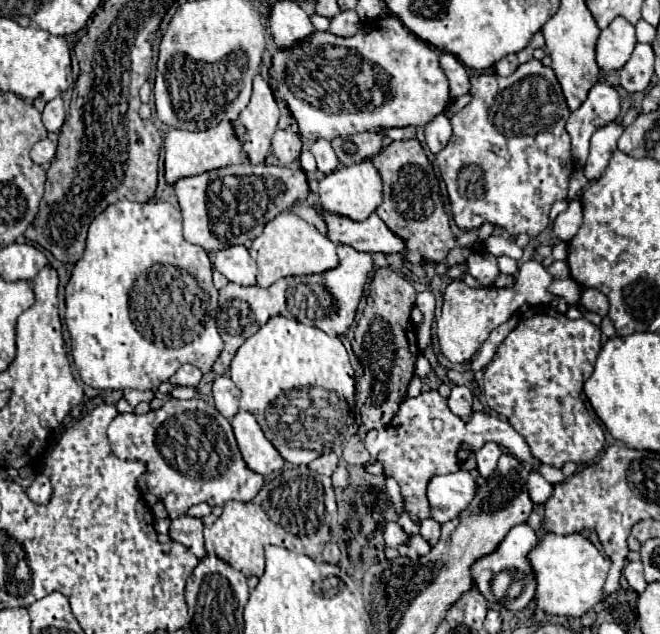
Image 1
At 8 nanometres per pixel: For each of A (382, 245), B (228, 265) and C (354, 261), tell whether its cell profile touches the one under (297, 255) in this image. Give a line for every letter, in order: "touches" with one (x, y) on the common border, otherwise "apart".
A: touches (330, 239)
B: touches (255, 263)
C: touches (311, 274)

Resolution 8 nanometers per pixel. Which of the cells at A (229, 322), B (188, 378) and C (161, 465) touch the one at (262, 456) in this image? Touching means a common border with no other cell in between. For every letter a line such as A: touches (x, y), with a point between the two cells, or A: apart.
A: apart
B: apart
C: touches (241, 454)

